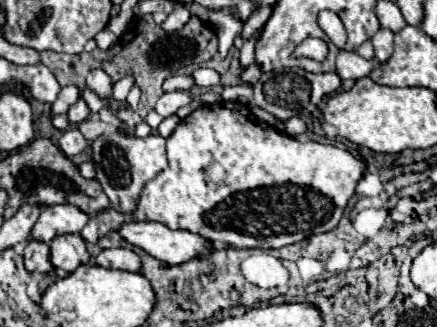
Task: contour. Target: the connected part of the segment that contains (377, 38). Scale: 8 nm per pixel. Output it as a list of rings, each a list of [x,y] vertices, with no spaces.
[[[378,29],[378,33],[372,37],[372,43],[376,49],[376,59],[386,63],[394,51],[394,33],[388,29]]]

